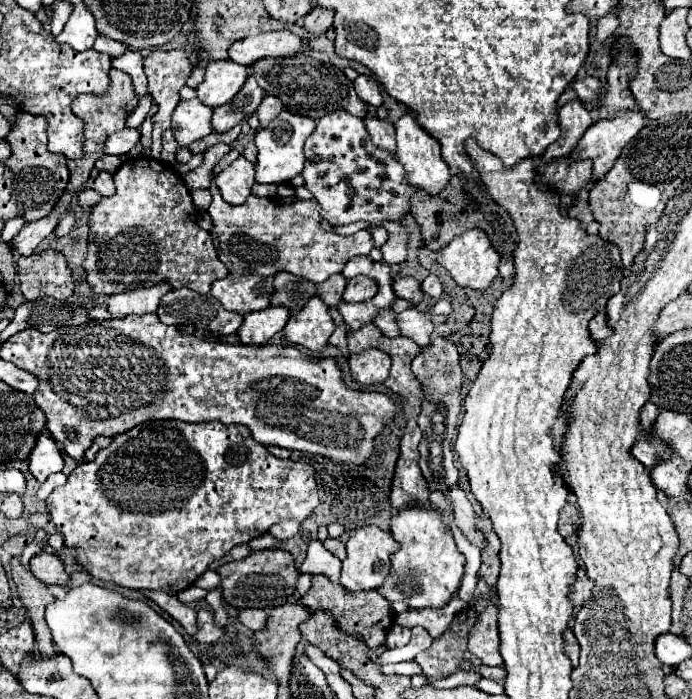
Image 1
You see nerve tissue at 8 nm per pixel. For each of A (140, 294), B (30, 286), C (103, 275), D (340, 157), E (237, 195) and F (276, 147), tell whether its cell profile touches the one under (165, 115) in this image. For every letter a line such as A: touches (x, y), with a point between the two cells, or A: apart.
A: apart
B: apart
C: touches (153, 157)
D: apart
E: apart
F: apart

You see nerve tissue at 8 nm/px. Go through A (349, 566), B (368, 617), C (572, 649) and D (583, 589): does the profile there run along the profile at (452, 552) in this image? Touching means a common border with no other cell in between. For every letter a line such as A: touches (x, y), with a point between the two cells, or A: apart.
A: touches (390, 558)
B: touches (383, 596)
C: apart
D: apart

